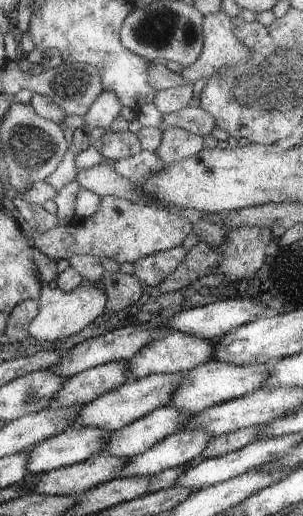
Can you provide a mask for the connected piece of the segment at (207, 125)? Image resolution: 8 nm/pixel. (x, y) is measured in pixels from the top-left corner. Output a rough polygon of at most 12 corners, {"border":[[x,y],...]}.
{"border":[[201,106],[163,114],[161,131],[179,128],[205,137],[216,119]]}

